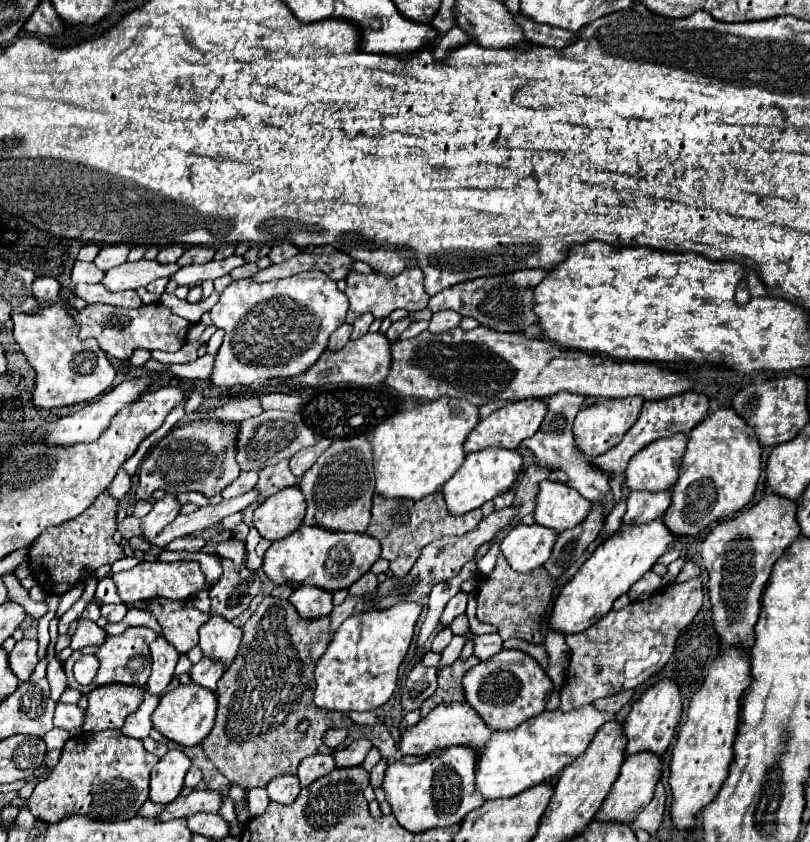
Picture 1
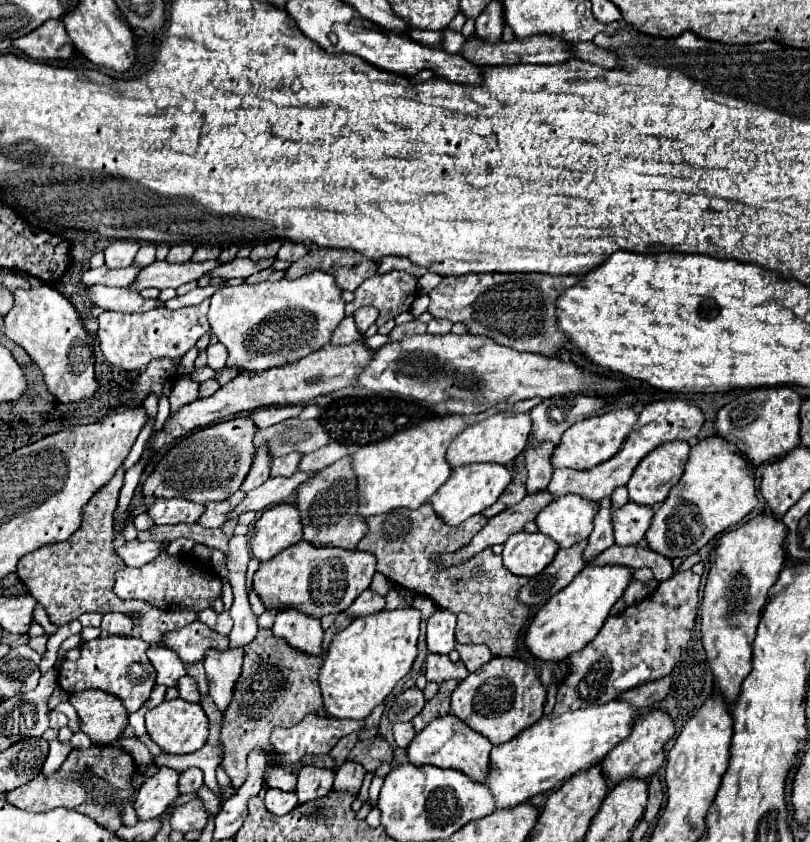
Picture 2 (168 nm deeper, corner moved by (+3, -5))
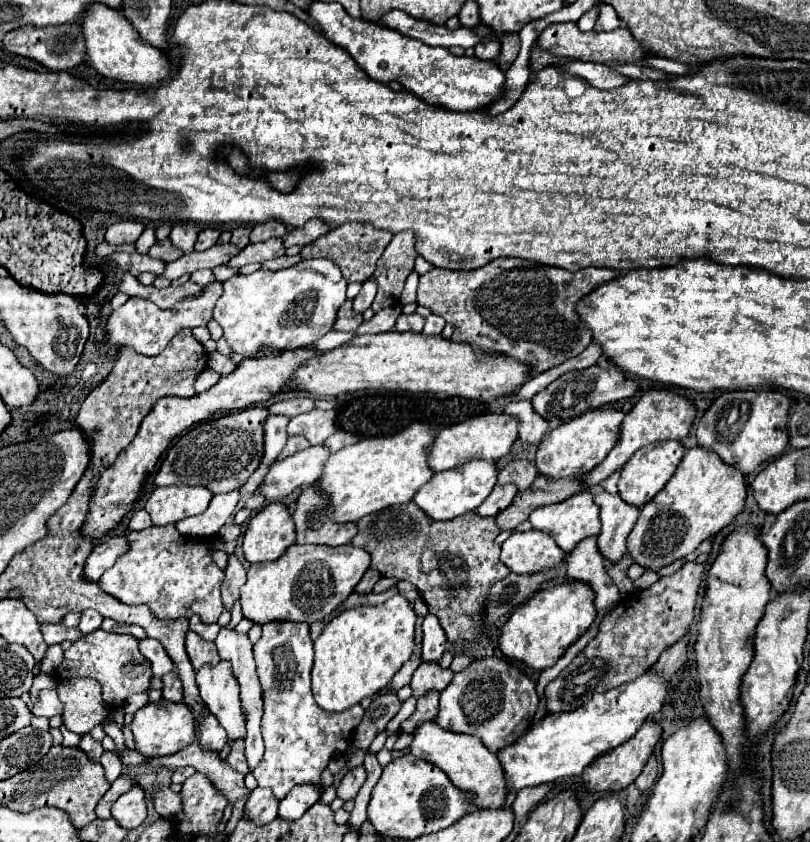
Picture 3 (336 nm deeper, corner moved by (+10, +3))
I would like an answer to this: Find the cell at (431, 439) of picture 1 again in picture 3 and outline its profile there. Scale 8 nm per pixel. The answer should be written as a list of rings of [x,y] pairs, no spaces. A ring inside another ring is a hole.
[[[415,422],[399,434],[387,438],[365,438],[353,446],[345,446],[337,454],[331,454],[317,480],[317,490],[329,498],[333,506],[333,522],[357,522],[371,512],[409,502],[433,476],[427,464],[427,452],[431,450],[433,440],[435,428]]]

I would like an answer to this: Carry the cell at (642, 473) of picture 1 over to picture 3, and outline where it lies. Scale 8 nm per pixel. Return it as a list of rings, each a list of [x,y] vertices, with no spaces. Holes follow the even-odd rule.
[[[667,440],[667,442],[657,442],[657,444],[643,446],[641,450],[637,450],[637,454],[633,454],[633,458],[621,470],[619,496],[627,504],[641,508],[649,500],[653,500],[653,496],[657,492],[661,492],[665,488],[665,484],[669,482],[669,478],[675,474],[677,466],[679,466],[679,462],[683,458],[683,454],[685,454],[685,448],[677,440]]]

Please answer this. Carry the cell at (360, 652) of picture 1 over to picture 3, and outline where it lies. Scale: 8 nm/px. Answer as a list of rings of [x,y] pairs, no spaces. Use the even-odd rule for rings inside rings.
[[[395,594],[377,606],[357,606],[343,610],[339,616],[327,622],[321,636],[315,640],[315,702],[323,710],[343,712],[385,688],[395,672],[413,654],[413,626],[415,612],[401,594]]]

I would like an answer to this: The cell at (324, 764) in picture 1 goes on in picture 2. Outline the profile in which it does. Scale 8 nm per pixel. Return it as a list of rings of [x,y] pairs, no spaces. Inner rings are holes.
[[[304,766],[298,774],[296,782],[296,794],[300,802],[308,802],[314,798],[320,798],[332,790],[334,782],[334,772],[326,768],[316,768],[316,766]]]

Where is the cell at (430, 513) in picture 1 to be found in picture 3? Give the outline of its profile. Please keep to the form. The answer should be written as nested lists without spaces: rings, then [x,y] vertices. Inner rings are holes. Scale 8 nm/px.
[[[407,502],[361,518],[361,522],[357,522],[357,528],[359,532],[353,538],[353,546],[365,548],[371,554],[371,568],[379,570],[383,576],[415,584],[421,592],[421,598],[429,606],[429,612],[441,620],[441,626],[449,642],[477,640],[485,634],[483,628],[485,596],[489,594],[493,582],[499,582],[501,578],[505,578],[505,574],[509,574],[507,566],[500,560],[501,546],[495,544],[495,538],[499,534],[495,518],[481,518],[475,512],[469,512],[447,522],[435,522],[419,506],[415,506],[415,502]]]

